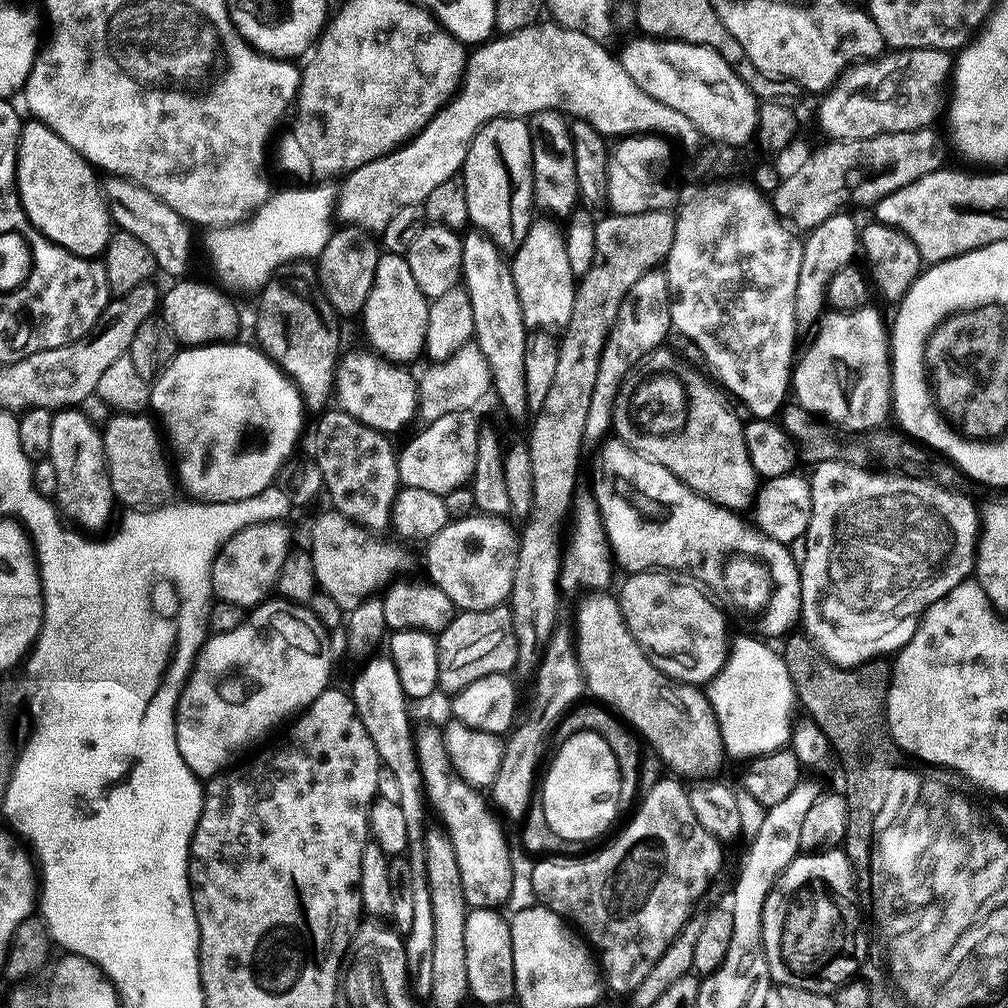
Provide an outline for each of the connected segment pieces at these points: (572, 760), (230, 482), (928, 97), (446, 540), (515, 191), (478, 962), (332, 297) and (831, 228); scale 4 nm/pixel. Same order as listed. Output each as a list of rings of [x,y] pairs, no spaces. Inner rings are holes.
[[[579,732],[555,749],[556,757],[544,776],[544,789],[539,793],[546,810],[546,822],[561,842],[592,840],[618,819],[620,771],[614,750],[598,732]]]
[[[221,342],[219,344],[202,344],[185,347],[183,350],[177,351],[175,358],[164,367],[164,371],[156,377],[150,388],[151,411],[158,417],[163,431],[166,433],[166,440],[170,445],[171,451],[173,448],[176,451],[177,458],[180,459],[180,474],[189,494],[192,495],[189,497],[205,504],[234,502],[235,500],[254,498],[256,494],[262,494],[267,488],[273,487],[277,483],[276,475],[279,474],[280,467],[291,458],[292,451],[295,450],[296,443],[300,440],[300,427],[303,426],[304,415],[306,415],[304,402],[300,398],[300,391],[284,375],[282,369],[270,357],[264,355],[259,347],[253,346],[251,343],[249,343],[250,345],[240,343]]]
[[[921,48],[909,51],[907,56],[908,61],[893,76],[886,77],[877,88],[873,87],[868,92],[872,100],[860,100],[860,104],[852,104],[852,108],[848,108],[848,128],[856,128],[856,132],[876,132],[879,136],[902,134],[935,125],[937,123],[935,120],[939,116],[941,119],[946,108],[944,87],[947,84],[949,87],[950,77],[954,72],[953,57],[943,48]]]
[[[473,514],[461,520],[452,520],[438,534],[426,541],[428,548],[424,552],[424,564],[428,567],[427,579],[437,584],[450,598],[450,602],[461,612],[477,612],[487,608],[499,607],[512,594],[512,579],[516,569],[518,536],[504,525],[505,521],[498,516]]]
[[[499,116],[497,120],[491,120],[480,128],[475,138],[472,139],[470,150],[464,159],[462,169],[462,183],[466,190],[466,206],[468,207],[468,219],[479,231],[488,236],[494,243],[500,247],[501,252],[505,254],[514,254],[520,249],[520,243],[526,238],[529,228],[533,227],[532,212],[534,213],[534,201],[532,199],[532,147],[530,146],[530,134],[528,133],[528,120],[519,116]]]
[[[474,908],[469,911],[466,922],[466,962],[469,995],[486,1006],[500,1004],[515,995],[515,972],[509,921],[500,916],[497,909]]]
[[[340,226],[333,231],[315,264],[317,263],[316,272],[320,275],[320,288],[324,291],[329,306],[338,315],[363,313],[366,298],[370,298],[370,290],[374,287],[374,274],[381,254],[373,233],[363,228]]]
[[[840,210],[835,216],[826,218],[818,227],[811,229],[803,237],[802,270],[798,270],[798,294],[794,300],[794,310],[797,321],[817,321],[826,308],[828,282],[838,270],[853,263],[860,248],[861,229],[856,228],[856,220],[847,216],[846,211]]]

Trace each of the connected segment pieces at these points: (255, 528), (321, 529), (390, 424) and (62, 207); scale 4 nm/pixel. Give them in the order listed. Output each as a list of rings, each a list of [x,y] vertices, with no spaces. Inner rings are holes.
[[[264,520],[260,524],[246,526],[238,534],[234,534],[221,546],[212,562],[212,590],[213,593],[225,604],[236,604],[245,610],[255,609],[257,604],[265,603],[276,587],[276,580],[280,576],[288,552],[288,532],[285,525],[279,520]]]
[[[328,510],[325,516],[320,516],[312,524],[312,569],[316,575],[319,591],[325,597],[333,599],[343,610],[351,610],[368,597],[373,595],[374,588],[387,585],[392,571],[396,568],[396,552],[388,544],[376,545],[364,530],[355,526],[346,517],[335,510]]]
[[[352,352],[345,360],[343,357],[339,361],[334,381],[335,405],[341,412],[352,415],[376,431],[385,434],[400,432],[418,416],[420,394],[417,377],[412,377],[404,369],[407,367],[385,362],[379,355],[368,352]]]
[[[41,122],[31,123],[25,123],[21,127],[20,149],[16,155],[16,188],[20,192],[20,205],[28,215],[28,221],[39,235],[54,241],[67,252],[73,252],[75,256],[99,257],[113,234],[114,225],[101,181],[99,179],[96,181],[97,169],[93,168],[83,156],[79,156],[47,125]]]

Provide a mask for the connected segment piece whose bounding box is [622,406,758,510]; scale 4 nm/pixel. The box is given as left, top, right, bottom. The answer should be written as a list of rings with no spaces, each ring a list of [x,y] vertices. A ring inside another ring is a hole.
[[[700,406],[692,408],[692,418],[696,422],[690,422],[690,408],[688,414],[684,414],[684,422],[680,426],[680,432],[674,434],[674,438],[658,438],[654,444],[650,442],[644,446],[650,436],[656,434],[656,428],[630,428],[632,432],[625,434],[622,439],[636,452],[641,452],[646,458],[658,462],[658,466],[664,466],[670,470],[687,488],[693,488],[700,496],[714,501],[720,507],[729,510],[741,510],[753,503],[758,491],[758,477],[752,463],[748,458],[748,451],[744,445],[744,424],[735,416],[731,407],[718,412],[718,428],[716,418],[712,414],[698,412]]]

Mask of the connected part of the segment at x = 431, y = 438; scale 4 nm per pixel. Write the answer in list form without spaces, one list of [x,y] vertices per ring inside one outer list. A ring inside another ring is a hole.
[[[471,411],[455,412],[437,420],[429,420],[404,449],[399,449],[397,469],[403,487],[430,490],[443,496],[450,490],[465,487],[471,481],[478,450],[478,434],[481,431],[472,415]]]

